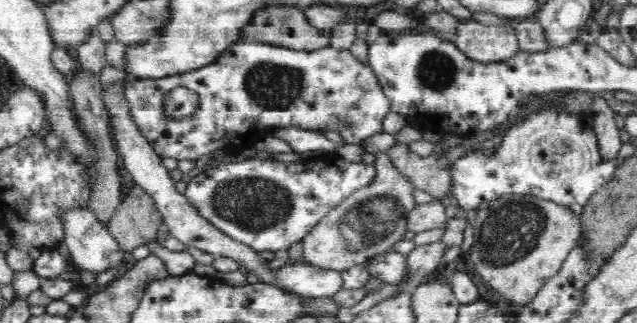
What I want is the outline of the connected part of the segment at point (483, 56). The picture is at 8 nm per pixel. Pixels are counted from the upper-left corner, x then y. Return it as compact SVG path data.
M461 20L453 41L466 58L479 64L504 63L521 51L517 35L510 24L487 26L475 20Z

